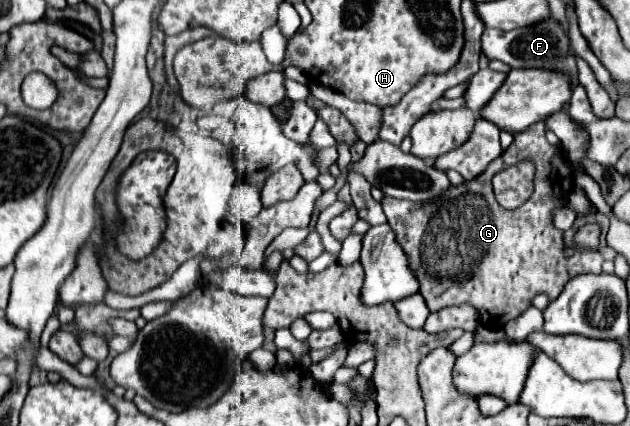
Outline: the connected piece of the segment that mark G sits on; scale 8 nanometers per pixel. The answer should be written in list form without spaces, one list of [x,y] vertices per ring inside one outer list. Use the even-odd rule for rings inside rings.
[[[544,120],[532,124],[524,134],[514,136],[510,148],[502,152],[502,156],[498,156],[484,174],[470,180],[468,186],[450,186],[450,190],[432,204],[408,206],[408,202],[392,196],[382,198],[388,224],[418,274],[420,290],[430,310],[470,302],[480,312],[484,326],[502,328],[508,320],[520,316],[532,304],[530,300],[536,294],[546,294],[552,300],[562,294],[564,284],[570,278],[602,272],[604,258],[600,252],[575,251],[574,255],[564,256],[562,230],[554,228],[552,210],[560,208],[568,194],[568,174],[572,190],[574,170],[562,150],[548,144],[544,134]],[[524,158],[530,158],[536,164],[538,178],[534,182],[534,192],[522,206],[506,210],[494,198],[492,176]],[[430,234],[432,248],[426,248]]]

